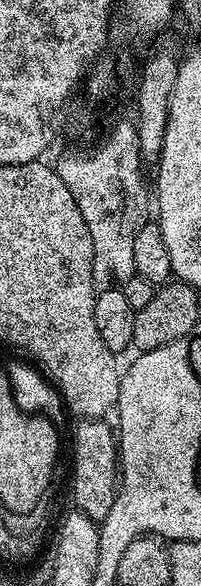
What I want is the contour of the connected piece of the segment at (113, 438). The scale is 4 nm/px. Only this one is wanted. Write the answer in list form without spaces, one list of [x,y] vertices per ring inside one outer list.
[[[104,419],[81,420],[72,437],[72,497],[76,500],[75,508],[97,523],[103,523],[106,515],[110,515],[118,488],[118,433],[106,422]]]

